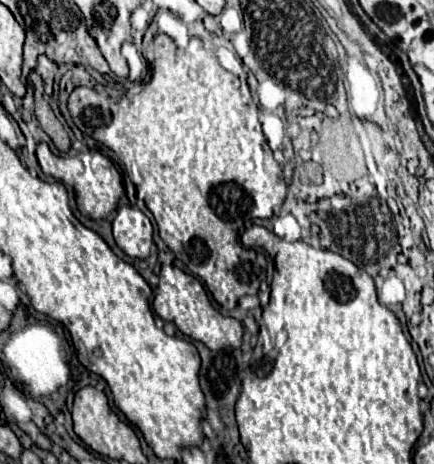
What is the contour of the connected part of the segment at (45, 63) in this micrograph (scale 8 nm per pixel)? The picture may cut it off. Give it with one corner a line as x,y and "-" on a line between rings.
41,55
37,60
35,70
43,79
45,93
51,96
53,93
54,78
58,70
58,66
45,55

